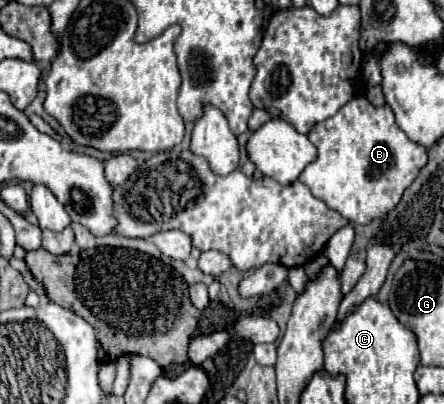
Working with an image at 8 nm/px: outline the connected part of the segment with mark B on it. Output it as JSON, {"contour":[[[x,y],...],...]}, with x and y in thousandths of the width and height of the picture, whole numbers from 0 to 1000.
{"contour":[[[815,235],[788,245],[757,285],[712,304],[694,344],[712,359],[716,384],[671,443],[707,488],[725,493],[793,557],[824,557],[874,532],[964,399],[959,364],[923,349],[905,329],[883,270],[874,260],[842,265]]]}

